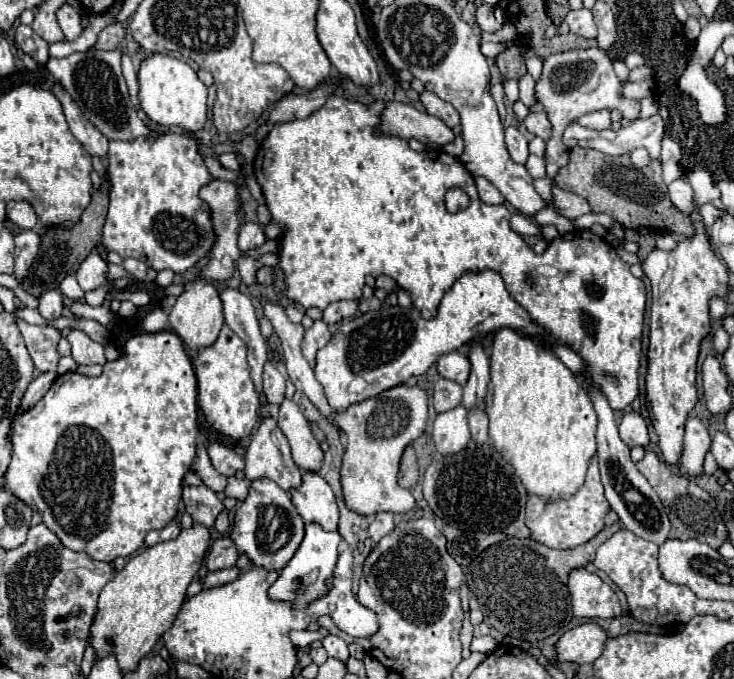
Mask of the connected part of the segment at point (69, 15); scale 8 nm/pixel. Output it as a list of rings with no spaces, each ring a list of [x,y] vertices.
[[[67,3],[59,9],[57,21],[59,21],[59,27],[61,27],[63,35],[65,35],[65,41],[75,41],[83,33],[81,15],[71,5],[67,5]]]

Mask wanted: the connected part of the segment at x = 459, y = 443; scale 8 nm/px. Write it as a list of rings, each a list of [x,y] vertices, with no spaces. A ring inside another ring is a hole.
[[[463,405],[439,413],[433,423],[433,441],[441,455],[453,455],[467,447],[471,433],[467,427],[467,409]]]

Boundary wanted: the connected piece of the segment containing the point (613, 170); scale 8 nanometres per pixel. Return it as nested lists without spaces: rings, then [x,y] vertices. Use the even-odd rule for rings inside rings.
[[[575,147],[569,151],[569,163],[565,169],[561,169],[555,183],[563,191],[571,191],[587,199],[593,213],[607,213],[625,229],[655,227],[655,229],[667,229],[683,237],[691,237],[695,233],[691,219],[685,217],[681,211],[677,211],[675,205],[669,201],[659,161],[653,161],[645,169],[637,169],[633,167],[629,155],[609,157],[595,149]]]

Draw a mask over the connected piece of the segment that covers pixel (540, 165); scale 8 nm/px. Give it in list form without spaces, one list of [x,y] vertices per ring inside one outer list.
[[[532,153],[529,154],[525,166],[533,179],[543,178],[546,175],[544,160]]]

